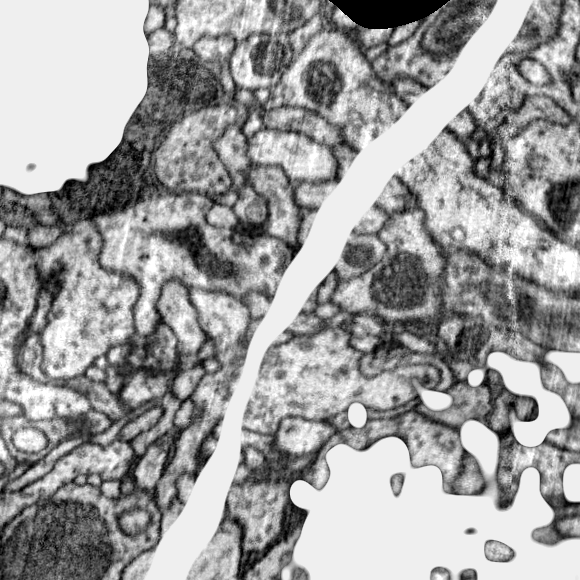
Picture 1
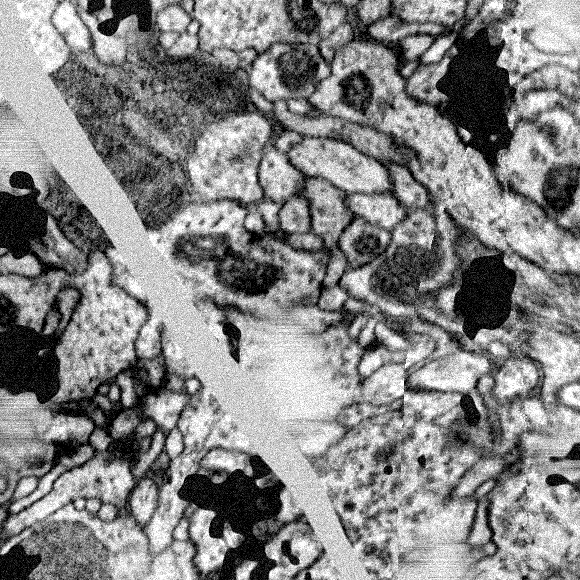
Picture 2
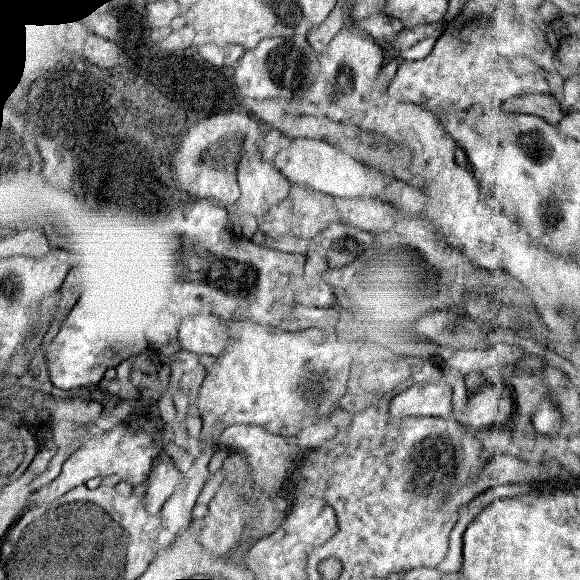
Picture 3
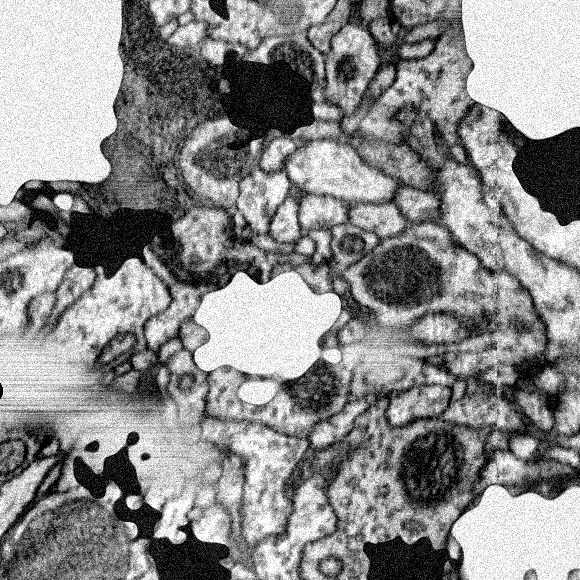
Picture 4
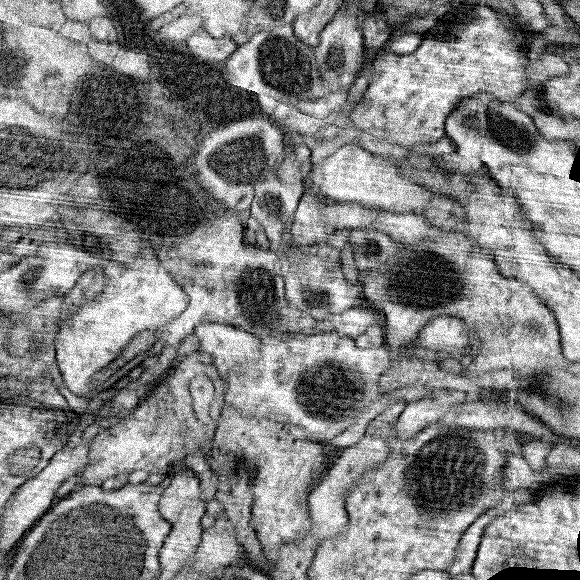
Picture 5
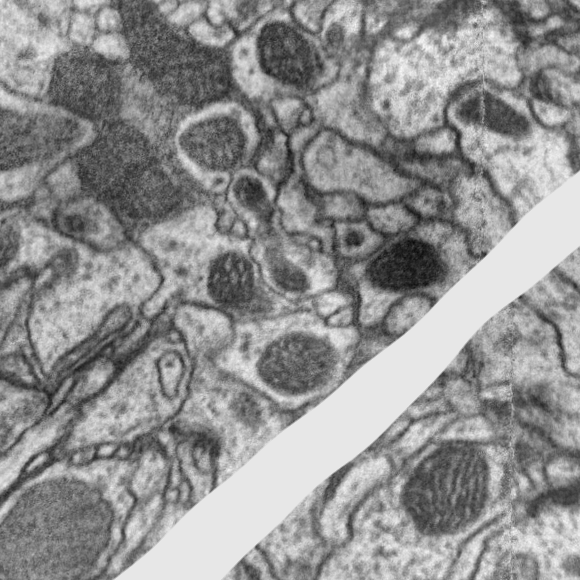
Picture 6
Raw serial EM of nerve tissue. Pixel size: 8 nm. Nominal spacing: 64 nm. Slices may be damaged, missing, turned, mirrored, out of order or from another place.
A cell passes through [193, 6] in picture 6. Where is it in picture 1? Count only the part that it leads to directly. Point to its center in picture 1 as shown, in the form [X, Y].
[159, 43]

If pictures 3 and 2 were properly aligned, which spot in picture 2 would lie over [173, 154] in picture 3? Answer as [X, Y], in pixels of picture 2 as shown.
[190, 156]

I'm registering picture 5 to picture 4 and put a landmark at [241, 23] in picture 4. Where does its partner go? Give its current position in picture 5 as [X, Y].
[227, 19]

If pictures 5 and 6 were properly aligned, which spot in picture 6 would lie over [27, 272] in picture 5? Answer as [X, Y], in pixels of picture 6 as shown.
[0, 252]

